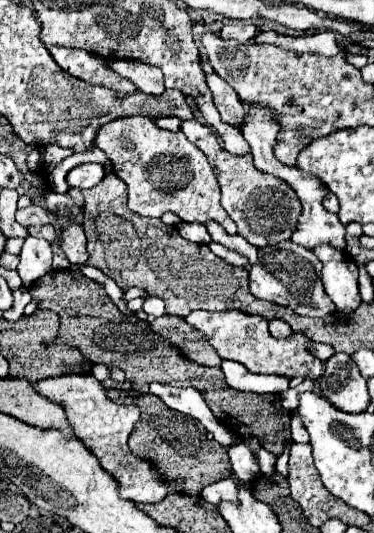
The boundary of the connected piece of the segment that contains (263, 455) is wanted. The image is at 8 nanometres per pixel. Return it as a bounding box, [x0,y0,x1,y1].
[255,449,277,477]

